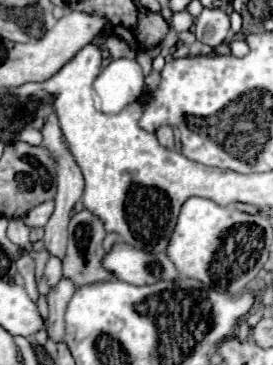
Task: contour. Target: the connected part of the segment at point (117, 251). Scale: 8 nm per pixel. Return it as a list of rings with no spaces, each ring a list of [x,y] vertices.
[[[116,244],[104,256],[102,264],[106,270],[114,272],[118,280],[124,280],[136,286],[148,286],[160,280],[170,280],[180,276],[164,252],[148,254],[128,244]]]

